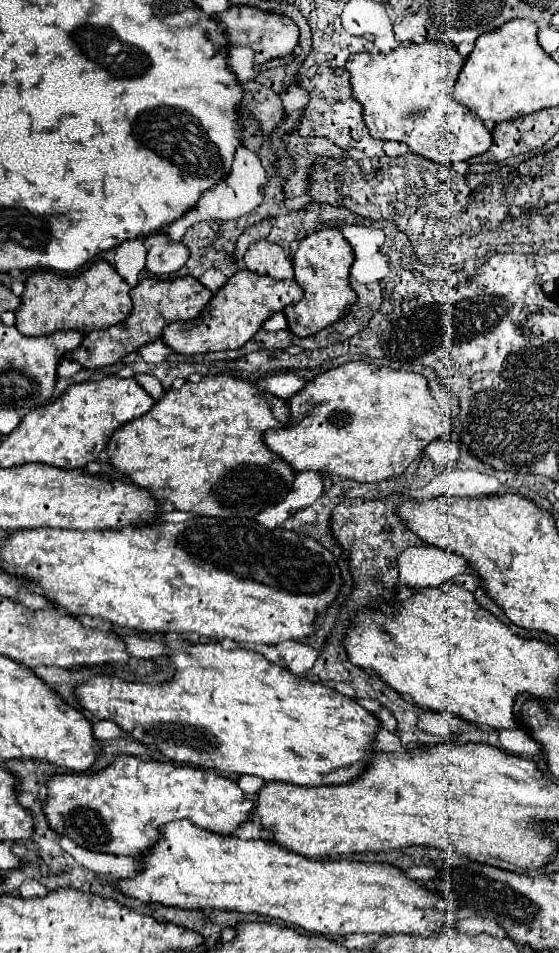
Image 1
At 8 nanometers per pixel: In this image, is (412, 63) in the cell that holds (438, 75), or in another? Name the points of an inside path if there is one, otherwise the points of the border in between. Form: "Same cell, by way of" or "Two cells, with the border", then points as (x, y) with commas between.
Same cell, by way of (425, 70)

